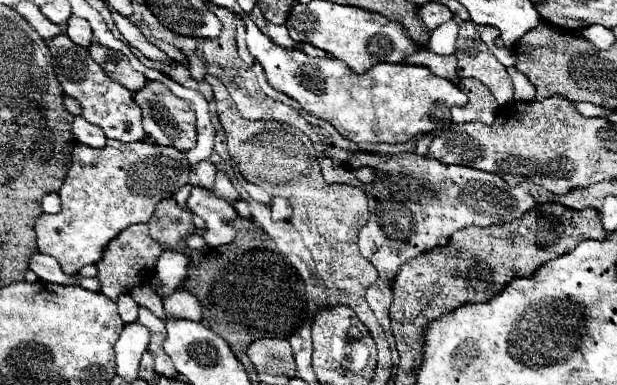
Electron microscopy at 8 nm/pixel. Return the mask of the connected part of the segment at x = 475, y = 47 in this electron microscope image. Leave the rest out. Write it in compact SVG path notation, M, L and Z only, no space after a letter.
M464 22L458 30L454 56L458 58L456 72L460 78L480 80L496 98L500 106L514 102L512 80L508 80L507 68L500 64L482 42L474 22Z

